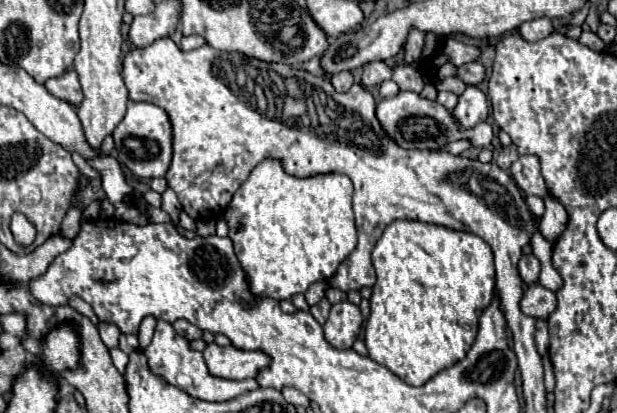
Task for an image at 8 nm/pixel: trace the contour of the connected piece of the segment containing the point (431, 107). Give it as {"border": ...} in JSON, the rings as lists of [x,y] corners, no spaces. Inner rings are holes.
{"border":[[[399,92],[395,98],[379,100],[377,102],[377,118],[385,132],[401,146],[401,148],[427,148],[437,150],[445,146],[447,142],[455,140],[469,140],[475,148],[487,148],[493,140],[493,128],[487,122],[479,122],[473,128],[461,128],[457,118],[453,118],[453,112],[447,110],[439,102],[431,102],[417,92]]]}

